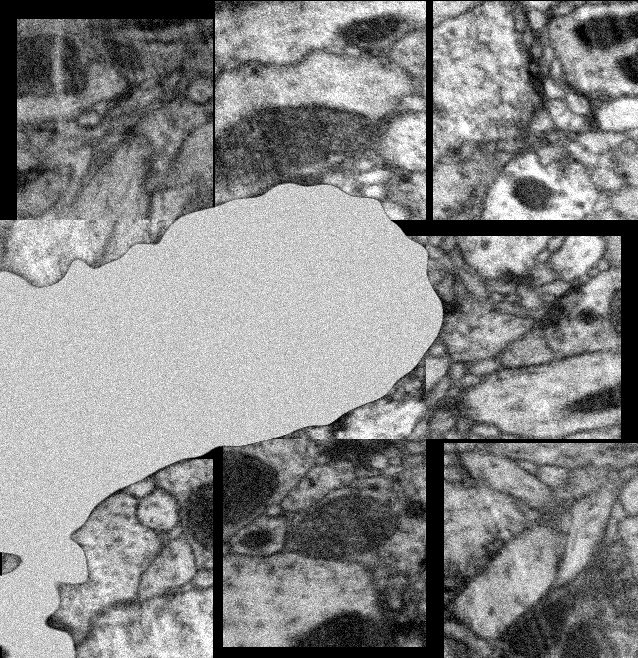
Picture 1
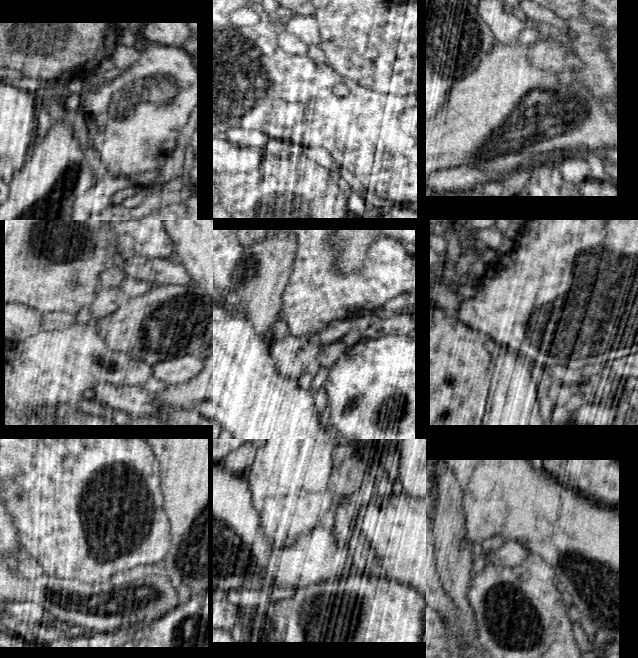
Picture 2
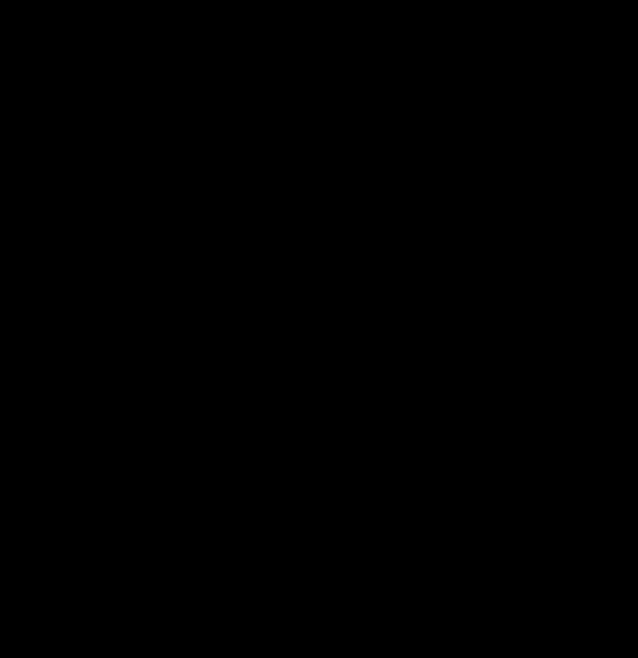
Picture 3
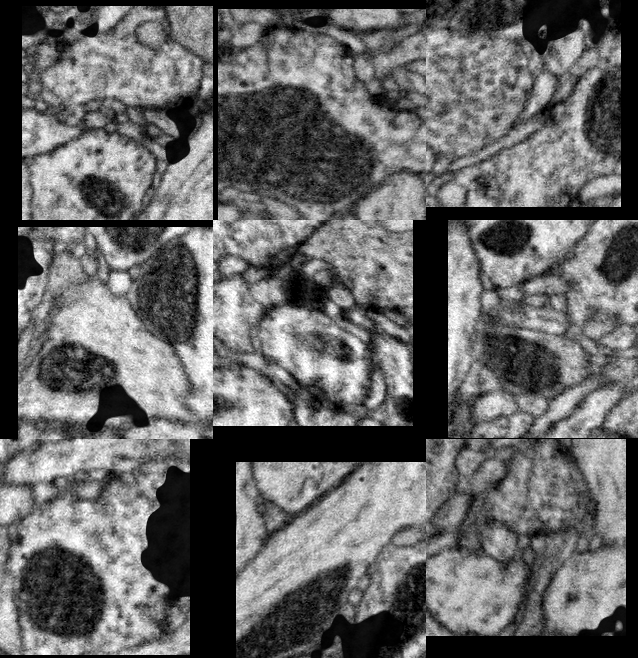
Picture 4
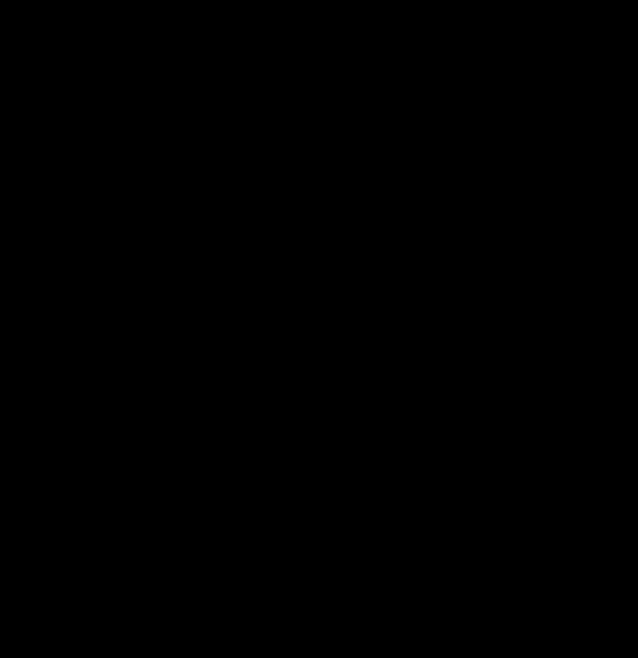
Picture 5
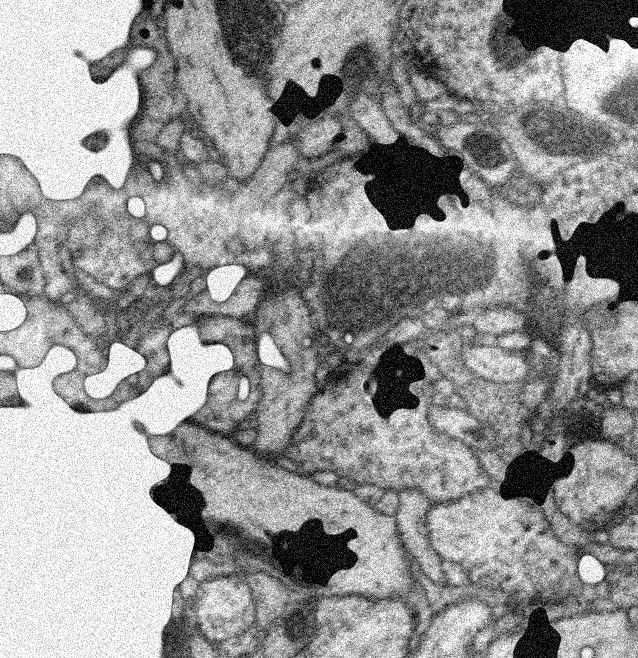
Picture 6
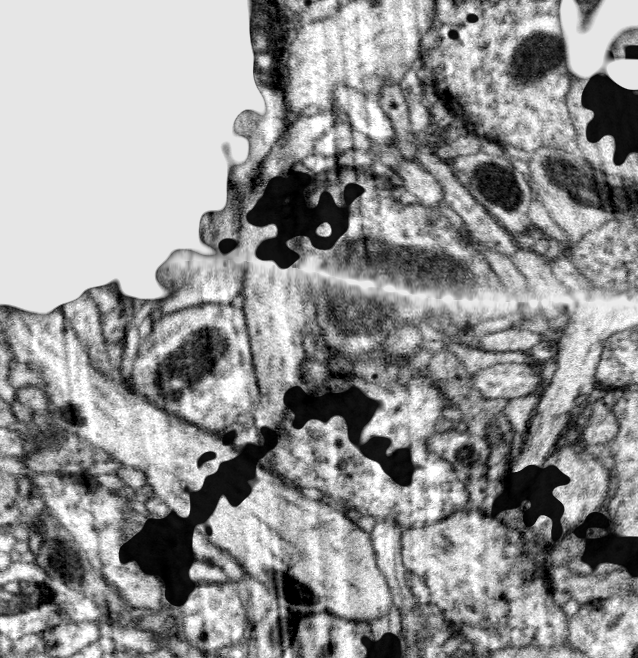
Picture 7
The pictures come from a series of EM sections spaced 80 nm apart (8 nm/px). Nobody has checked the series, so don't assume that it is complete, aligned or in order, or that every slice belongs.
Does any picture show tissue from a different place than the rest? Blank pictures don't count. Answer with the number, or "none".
1

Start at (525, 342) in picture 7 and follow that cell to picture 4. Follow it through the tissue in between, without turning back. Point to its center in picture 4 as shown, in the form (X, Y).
(613, 185)

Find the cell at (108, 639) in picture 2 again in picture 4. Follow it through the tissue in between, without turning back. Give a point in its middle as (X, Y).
(567, 47)

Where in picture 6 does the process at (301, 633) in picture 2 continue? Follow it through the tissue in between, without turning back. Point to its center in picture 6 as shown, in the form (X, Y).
(360, 645)

